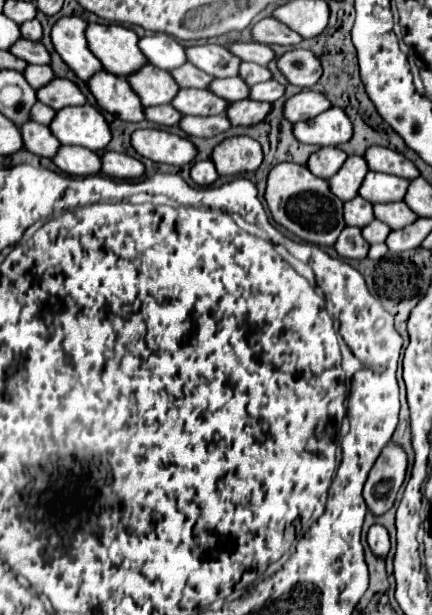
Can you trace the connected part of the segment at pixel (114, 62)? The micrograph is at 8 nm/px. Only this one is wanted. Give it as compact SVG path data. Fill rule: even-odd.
M90 24L86 28L86 40L90 52L110 74L128 76L146 64L138 48L138 36L130 28L120 24Z

